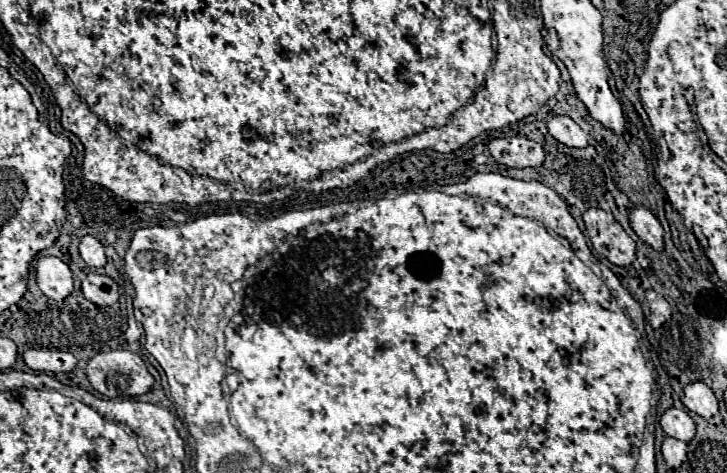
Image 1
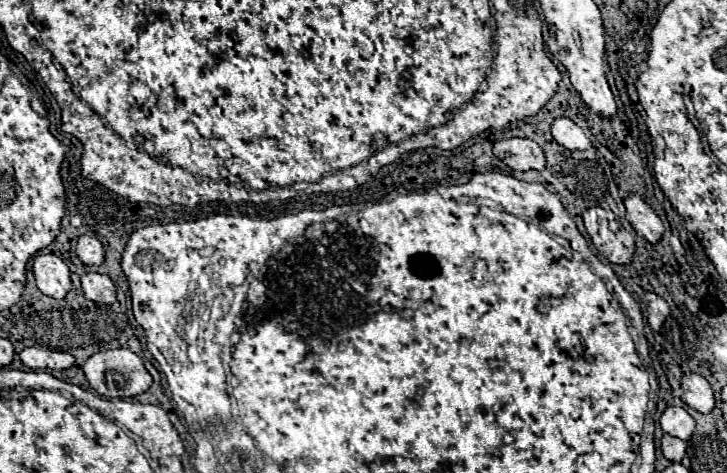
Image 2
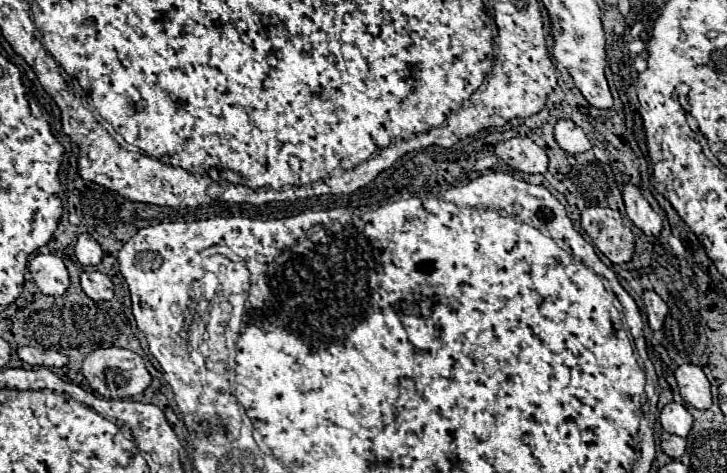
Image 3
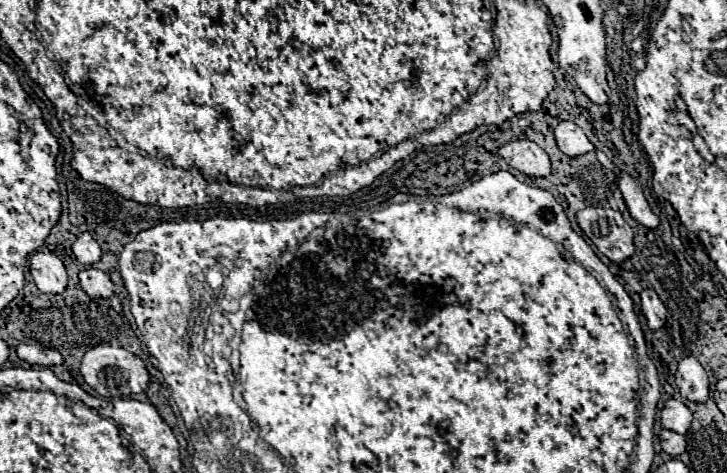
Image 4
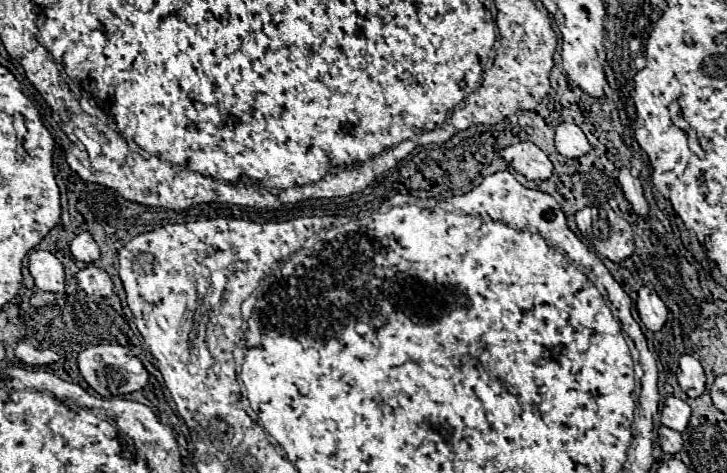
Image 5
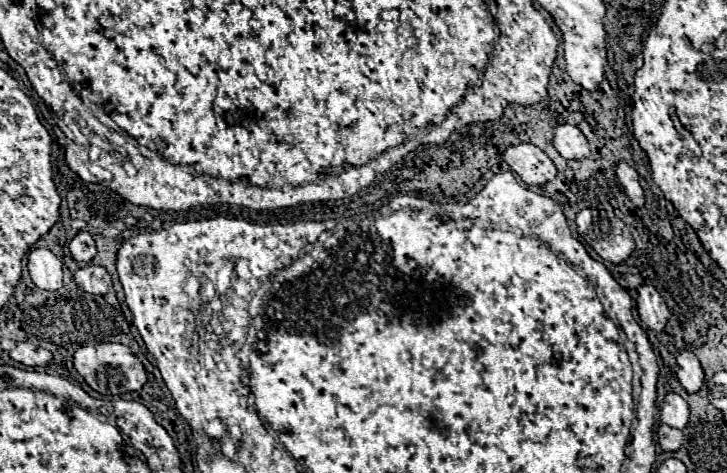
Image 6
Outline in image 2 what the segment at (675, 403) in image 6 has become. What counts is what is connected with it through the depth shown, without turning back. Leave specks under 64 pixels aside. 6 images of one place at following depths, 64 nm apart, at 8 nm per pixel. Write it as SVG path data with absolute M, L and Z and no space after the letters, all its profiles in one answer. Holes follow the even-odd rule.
M668 406L660 416L660 426L666 434L688 440L694 432L694 418L680 406Z

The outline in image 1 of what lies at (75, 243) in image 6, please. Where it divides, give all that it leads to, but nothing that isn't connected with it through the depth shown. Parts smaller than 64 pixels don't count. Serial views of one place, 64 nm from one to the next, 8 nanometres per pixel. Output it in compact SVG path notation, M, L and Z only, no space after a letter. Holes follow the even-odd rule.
M84 236L84 238L80 240L78 250L80 250L82 260L84 260L88 266L92 266L92 268L102 268L102 266L106 264L104 246L100 244L98 238L94 238L94 236Z

